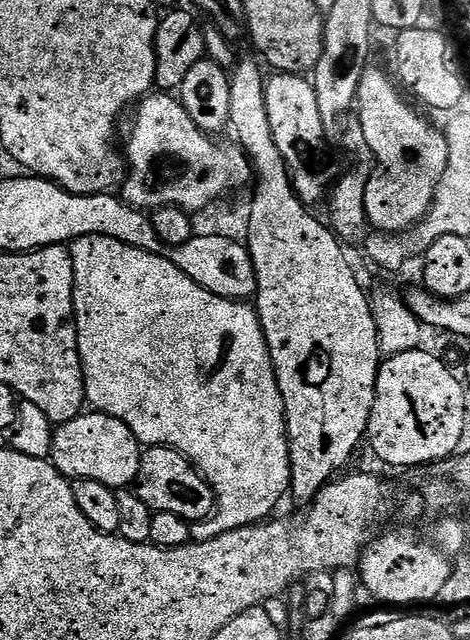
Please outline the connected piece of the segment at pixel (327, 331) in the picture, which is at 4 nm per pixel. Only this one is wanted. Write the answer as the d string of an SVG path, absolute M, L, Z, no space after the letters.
M240 57L229 74L231 83L227 125L230 133L235 133L234 141L251 159L255 195L251 198L251 211L247 210L245 214L245 245L256 272L253 305L271 353L271 363L275 365L277 384L283 397L291 461L289 494L292 499L295 497L300 502L300 507L306 508L314 502L324 486L344 469L342 466L354 456L359 441L364 441L367 421L373 412L381 355L371 300L368 291L357 284L353 270L345 260L347 250L344 243L336 238L334 230L326 221L318 222L307 211L310 209L305 203L295 195L291 175L277 148L277 140L273 140L273 128L269 128L269 108L265 108L267 84L264 67L256 62L251 58Z

